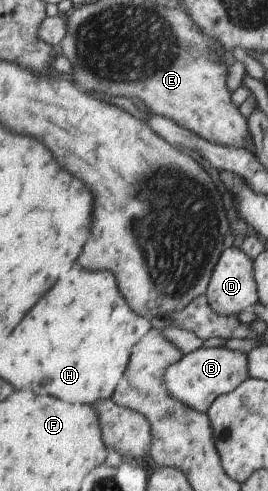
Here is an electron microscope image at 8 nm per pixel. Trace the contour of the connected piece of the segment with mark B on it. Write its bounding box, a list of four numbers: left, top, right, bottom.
[162,348,249,412]

